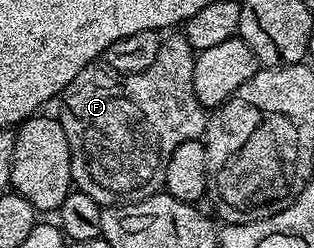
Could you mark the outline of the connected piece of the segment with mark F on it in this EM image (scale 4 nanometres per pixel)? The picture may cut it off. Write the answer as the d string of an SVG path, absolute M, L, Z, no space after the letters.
M176 32L173 34L176 34L173 38L165 37L161 41L158 56L154 56L154 64L150 64L150 68L146 68L137 74L122 75L116 73L115 70L109 70L103 64L89 64L86 68L82 68L82 72L78 72L78 76L74 76L74 80L70 80L70 84L64 89L62 95L64 111L59 111L58 117L60 123L64 125L72 153L72 181L82 192L86 192L86 196L94 196L94 200L101 208L130 204L138 200L146 200L149 194L161 193L164 190L164 181L166 180L166 164L170 164L170 156L174 156L174 148L178 148L178 144L197 141L206 129L206 107L200 103L194 92L196 54L191 44L184 38L183 33Z

